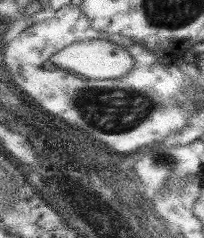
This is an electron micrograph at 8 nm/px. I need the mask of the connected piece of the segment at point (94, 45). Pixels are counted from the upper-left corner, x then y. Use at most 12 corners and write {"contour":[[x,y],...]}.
{"contour":[[100,39],[72,41],[57,68],[92,80],[120,78],[128,52]]}

